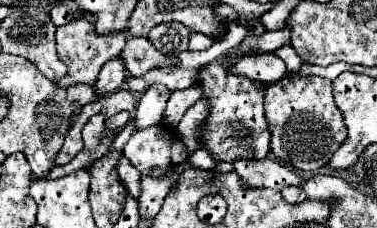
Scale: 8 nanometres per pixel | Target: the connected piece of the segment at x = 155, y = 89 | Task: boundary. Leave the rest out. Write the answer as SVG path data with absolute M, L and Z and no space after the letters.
M151 84L137 104L137 116L133 118L137 128L147 128L147 126L159 124L169 96L171 96L171 90L167 90L167 86Z

